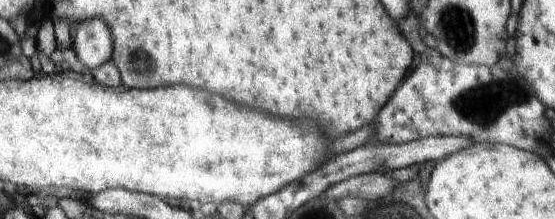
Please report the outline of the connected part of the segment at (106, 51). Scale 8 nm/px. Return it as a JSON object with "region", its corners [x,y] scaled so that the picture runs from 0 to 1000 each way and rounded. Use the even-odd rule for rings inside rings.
{"region":[[[184,82],[144,100],[130,151],[130,215],[151,315],[168,329],[202,269],[205,169]]]}

